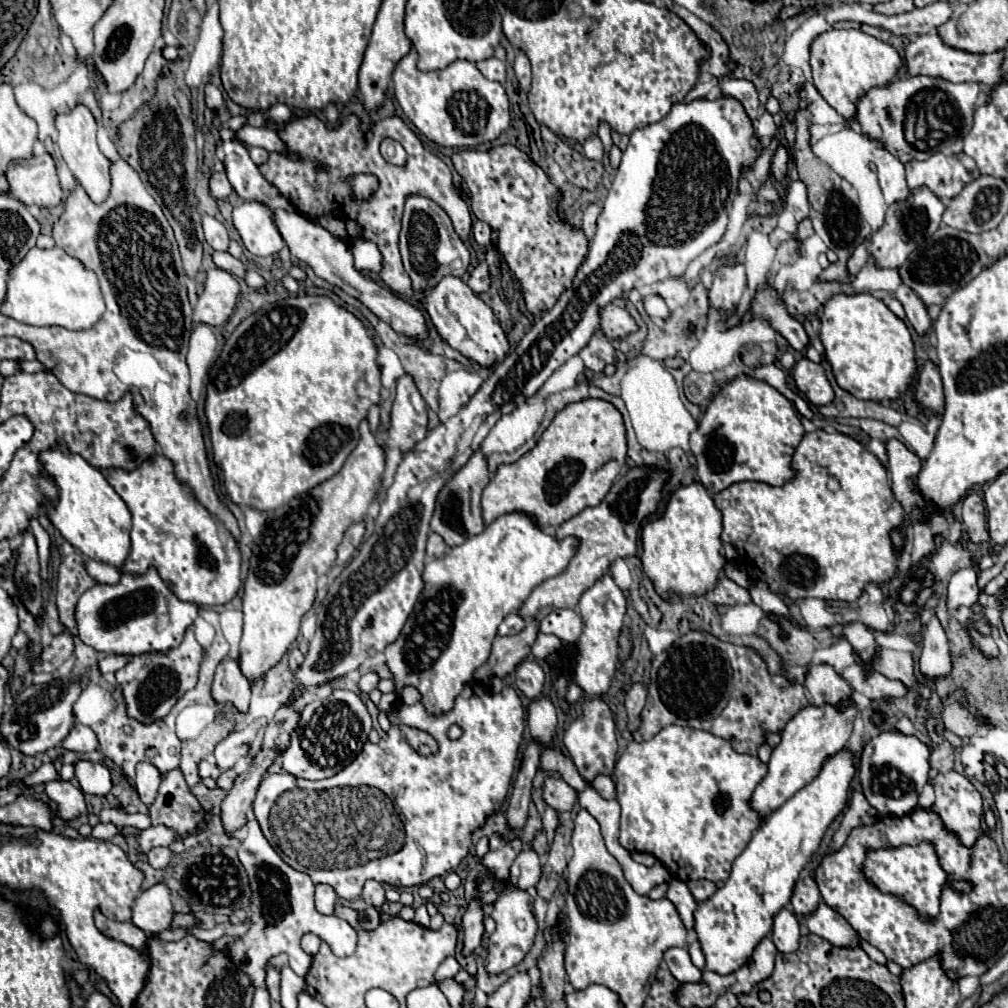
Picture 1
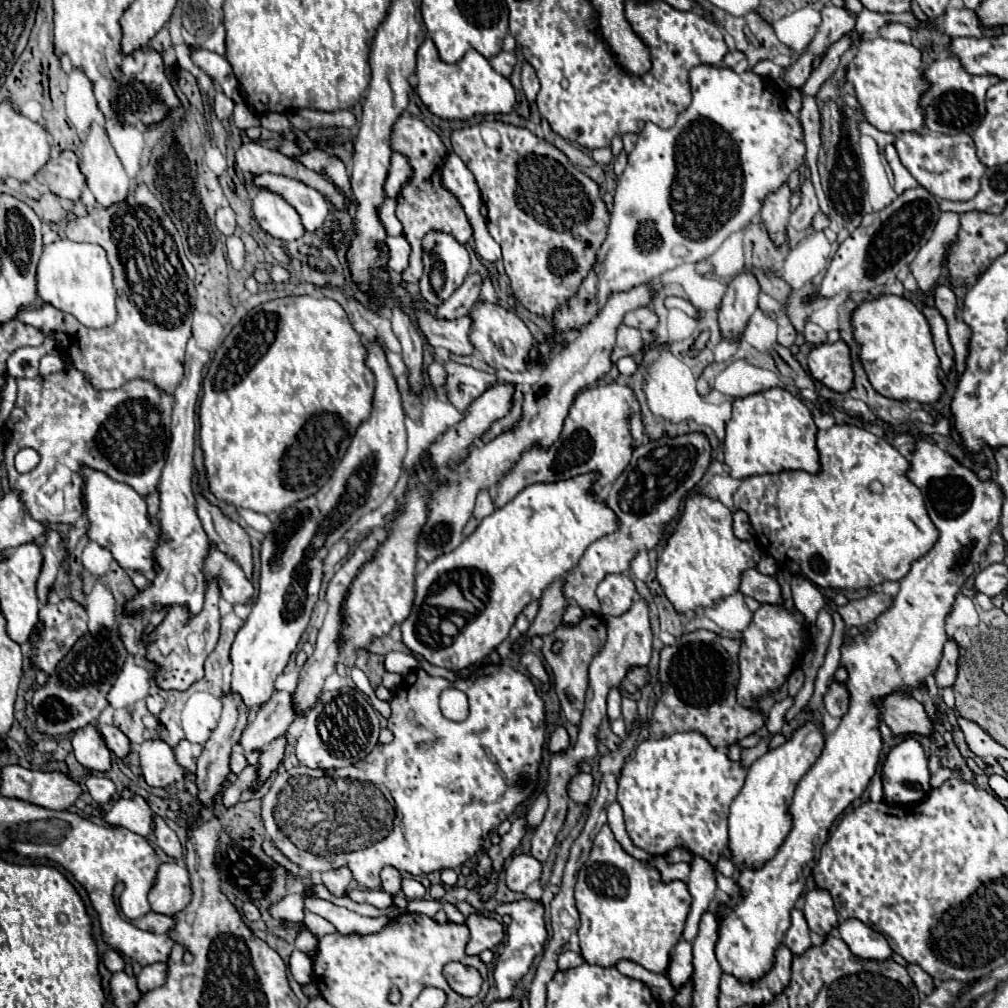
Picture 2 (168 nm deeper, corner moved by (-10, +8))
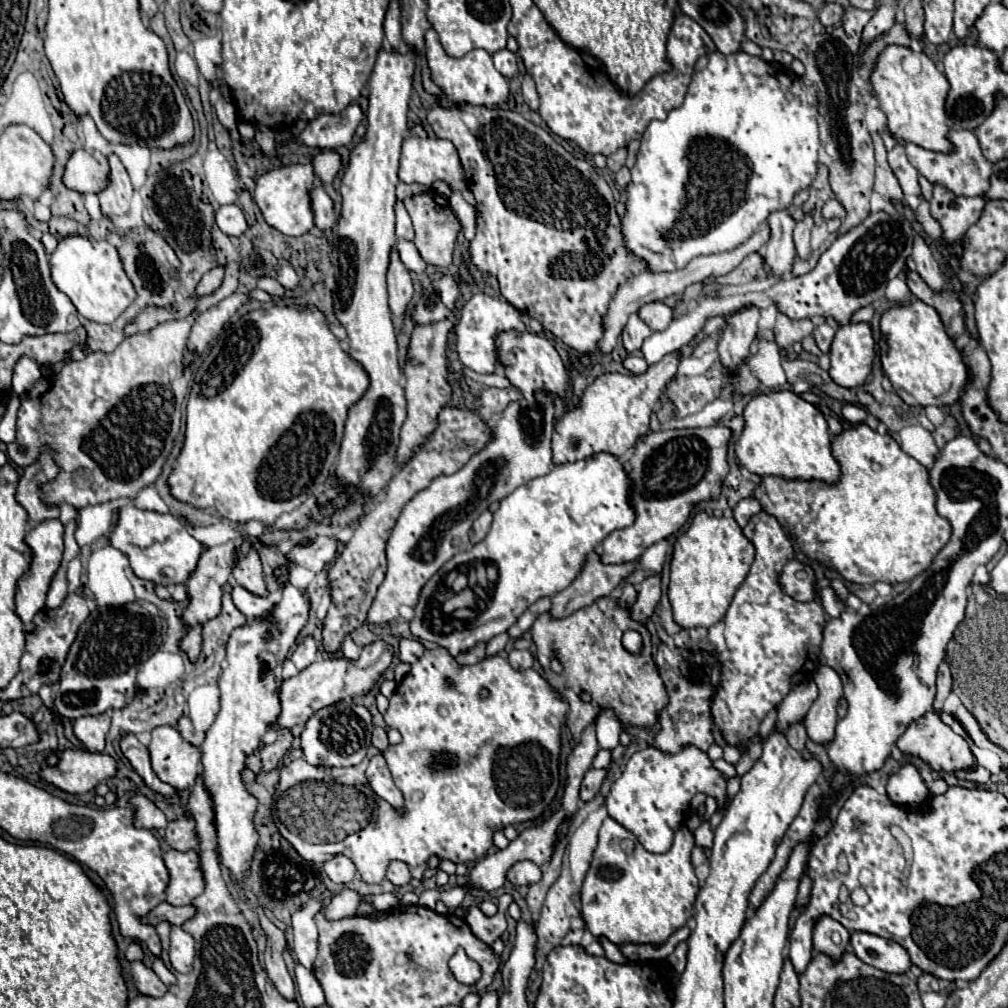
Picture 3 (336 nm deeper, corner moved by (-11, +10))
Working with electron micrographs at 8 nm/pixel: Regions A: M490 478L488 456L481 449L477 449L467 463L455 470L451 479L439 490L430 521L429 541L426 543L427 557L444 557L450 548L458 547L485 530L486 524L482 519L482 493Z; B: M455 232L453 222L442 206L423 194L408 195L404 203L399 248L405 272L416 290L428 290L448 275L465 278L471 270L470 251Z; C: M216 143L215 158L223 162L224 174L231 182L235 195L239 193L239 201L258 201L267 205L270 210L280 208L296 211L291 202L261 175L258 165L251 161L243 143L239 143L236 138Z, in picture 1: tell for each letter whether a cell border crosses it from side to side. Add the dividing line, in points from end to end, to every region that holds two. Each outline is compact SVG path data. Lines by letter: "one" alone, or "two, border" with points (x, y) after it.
A: two, border (430, 530), (436, 532), (449, 548)
B: one
C: one

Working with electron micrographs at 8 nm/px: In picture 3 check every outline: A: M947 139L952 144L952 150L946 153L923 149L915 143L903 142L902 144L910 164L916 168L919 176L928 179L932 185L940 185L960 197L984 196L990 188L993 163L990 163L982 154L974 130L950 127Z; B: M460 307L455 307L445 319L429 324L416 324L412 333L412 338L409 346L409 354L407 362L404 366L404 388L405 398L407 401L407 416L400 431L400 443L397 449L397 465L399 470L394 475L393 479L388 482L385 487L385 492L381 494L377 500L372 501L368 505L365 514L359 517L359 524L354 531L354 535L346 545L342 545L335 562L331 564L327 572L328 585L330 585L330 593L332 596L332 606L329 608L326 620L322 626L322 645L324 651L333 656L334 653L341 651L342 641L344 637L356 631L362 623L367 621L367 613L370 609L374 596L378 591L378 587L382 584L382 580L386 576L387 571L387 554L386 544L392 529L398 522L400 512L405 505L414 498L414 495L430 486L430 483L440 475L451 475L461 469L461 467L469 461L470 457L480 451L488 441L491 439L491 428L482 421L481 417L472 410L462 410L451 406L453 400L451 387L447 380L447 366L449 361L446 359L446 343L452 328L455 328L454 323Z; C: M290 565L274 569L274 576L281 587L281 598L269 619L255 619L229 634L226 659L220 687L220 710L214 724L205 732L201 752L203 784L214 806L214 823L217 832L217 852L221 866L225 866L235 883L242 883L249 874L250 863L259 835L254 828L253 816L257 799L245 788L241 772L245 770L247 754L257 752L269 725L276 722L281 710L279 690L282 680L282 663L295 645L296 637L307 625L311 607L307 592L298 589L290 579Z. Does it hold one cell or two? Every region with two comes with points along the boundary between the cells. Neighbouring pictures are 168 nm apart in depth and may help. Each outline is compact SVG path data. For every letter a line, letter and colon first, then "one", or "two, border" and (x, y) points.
A: one
B: two, border (449, 405), (447, 404), (437, 414), (435, 427), (424, 442), (399, 466)
C: one

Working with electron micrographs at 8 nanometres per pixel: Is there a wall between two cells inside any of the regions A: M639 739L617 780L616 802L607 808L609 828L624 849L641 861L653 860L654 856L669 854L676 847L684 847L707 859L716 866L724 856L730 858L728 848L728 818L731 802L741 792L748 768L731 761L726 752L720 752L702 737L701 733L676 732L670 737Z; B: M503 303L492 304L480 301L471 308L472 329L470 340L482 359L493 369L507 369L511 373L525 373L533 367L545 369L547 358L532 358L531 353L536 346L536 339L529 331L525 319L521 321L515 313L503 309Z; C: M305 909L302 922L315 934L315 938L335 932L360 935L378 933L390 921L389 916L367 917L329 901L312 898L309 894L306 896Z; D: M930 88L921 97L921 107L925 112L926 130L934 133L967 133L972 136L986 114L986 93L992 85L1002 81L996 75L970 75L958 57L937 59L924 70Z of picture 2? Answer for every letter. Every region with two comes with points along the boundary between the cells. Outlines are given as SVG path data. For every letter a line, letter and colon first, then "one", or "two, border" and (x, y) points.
A: two, border (616, 801), (620, 806), (624, 829), (629, 839), (638, 848), (642, 848), (652, 857)
B: one
C: two, border (306, 910), (311, 910), (316, 914), (324, 916), (337, 931)
D: one

